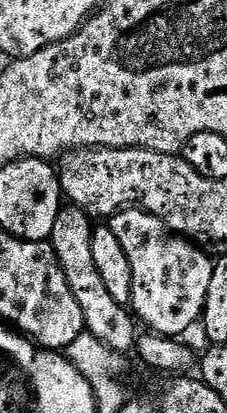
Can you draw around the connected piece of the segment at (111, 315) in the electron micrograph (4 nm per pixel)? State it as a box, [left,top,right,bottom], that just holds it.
[49,207,135,355]

